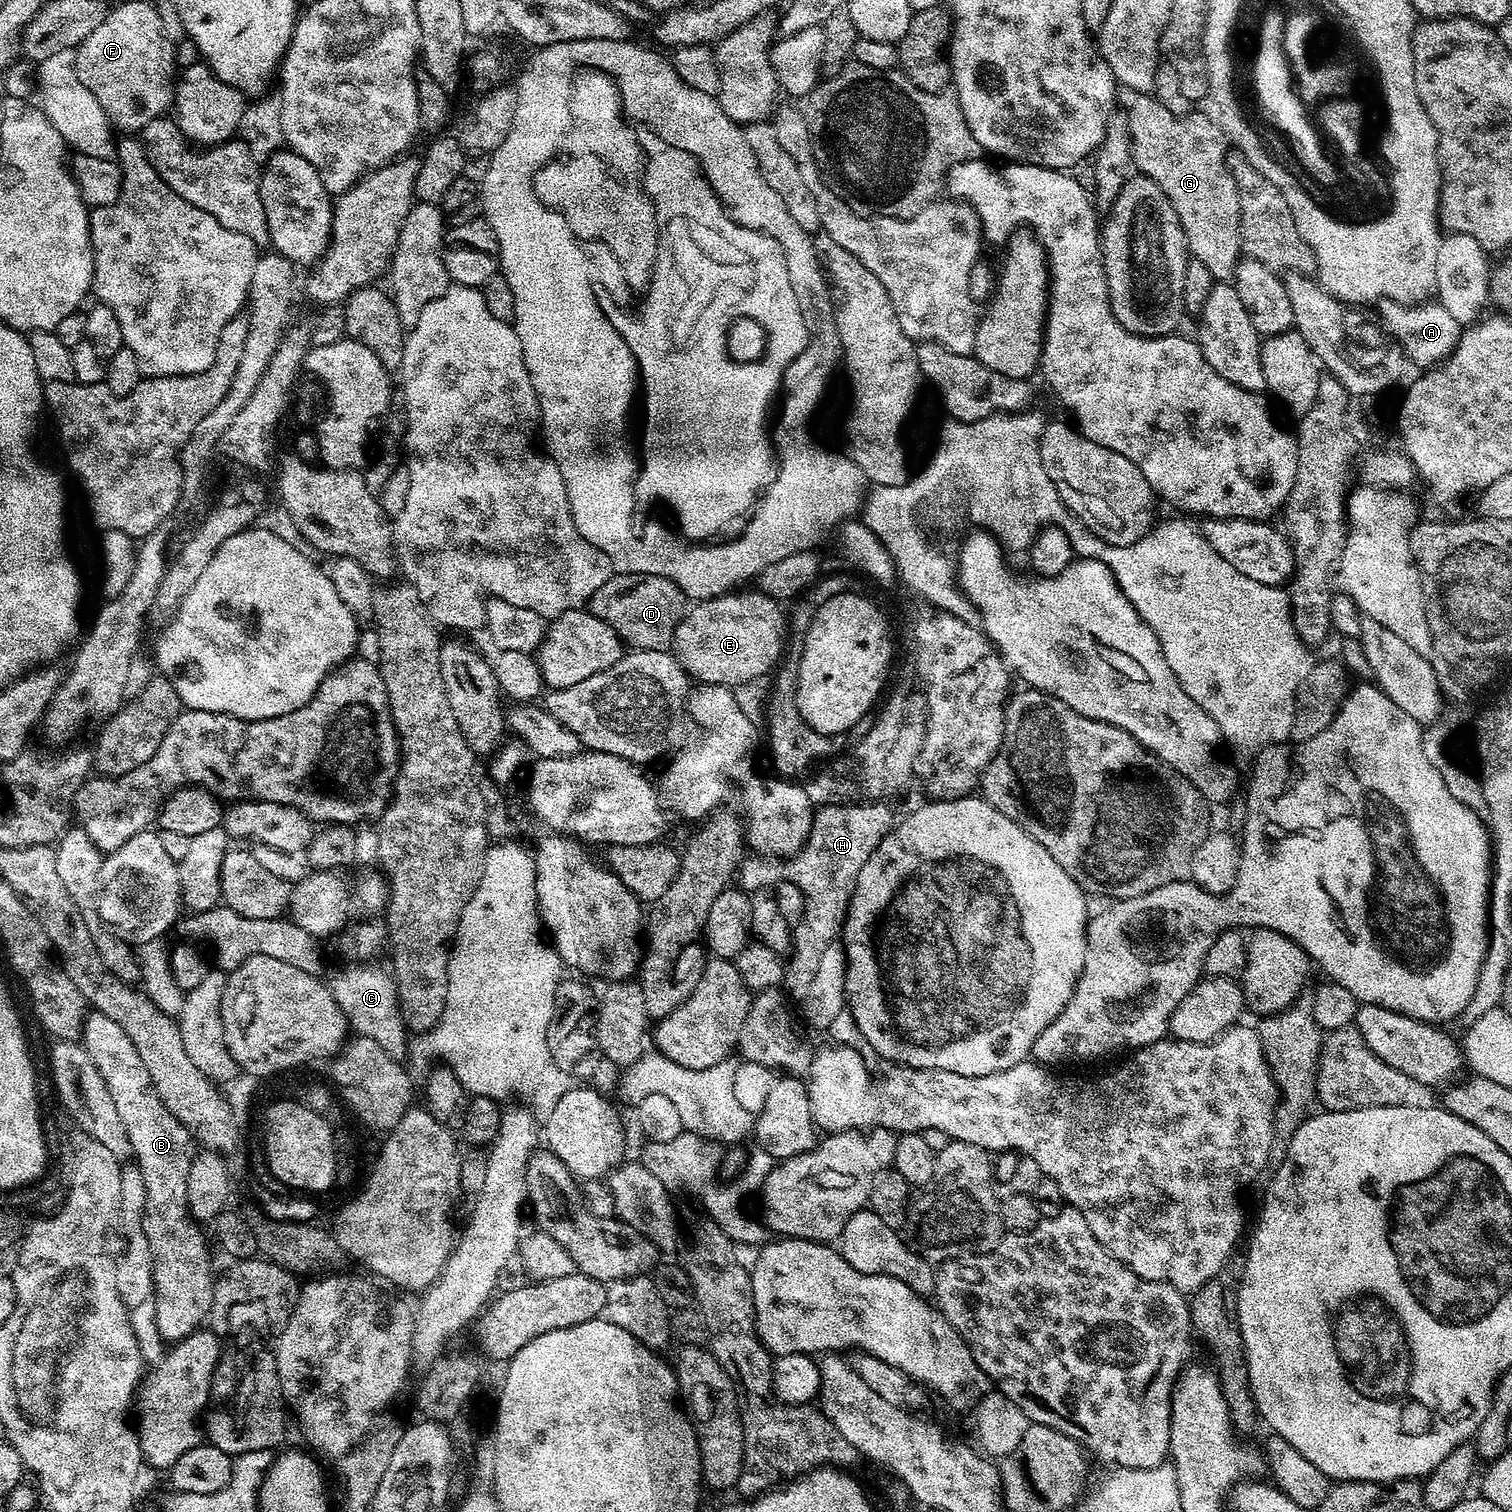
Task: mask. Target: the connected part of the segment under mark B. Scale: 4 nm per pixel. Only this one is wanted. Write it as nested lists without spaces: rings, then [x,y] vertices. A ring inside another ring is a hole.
[[[89,1011],[84,1017],[82,1043],[90,1062],[98,1066],[98,1074],[102,1074],[106,1090],[110,1090],[110,1098],[114,1098],[131,1155],[136,1155],[134,1163],[146,1188],[140,1217],[146,1242],[150,1242],[158,1334],[164,1342],[183,1340],[209,1319],[214,1285],[208,1244],[200,1229],[203,1227],[189,1216],[186,1202],[186,1178],[194,1155],[193,1133],[166,1110],[150,1082],[146,1066],[142,1066],[142,1058],[138,1058],[138,1050],[134,1050],[134,1042],[130,1042],[126,1030],[122,1030],[114,1018]]]

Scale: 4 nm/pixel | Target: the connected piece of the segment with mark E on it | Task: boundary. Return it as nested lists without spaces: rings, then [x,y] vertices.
[[[757,589],[748,592],[729,592],[721,596],[716,596],[708,600],[697,601],[686,613],[683,619],[680,620],[678,626],[675,628],[674,638],[672,639],[671,653],[675,660],[687,675],[697,683],[722,685],[724,687],[739,688],[744,684],[748,684],[764,675],[767,677],[774,669],[776,664],[779,663],[783,655],[783,646],[786,642],[786,614],[781,610],[783,608],[781,603],[772,596],[766,595],[764,592]]]

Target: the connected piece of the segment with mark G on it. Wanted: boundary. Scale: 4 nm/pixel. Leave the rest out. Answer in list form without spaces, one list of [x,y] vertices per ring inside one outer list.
[[[1136,94],[1131,97],[1133,100],[1128,104],[1128,112],[1126,111],[1126,119],[1130,126],[1130,138],[1132,139],[1132,162],[1135,171],[1142,176],[1148,176],[1154,182],[1158,182],[1158,186],[1162,186],[1162,194],[1166,194],[1166,198],[1170,198],[1170,206],[1174,206],[1174,210],[1178,214],[1178,222],[1184,231],[1184,237],[1188,243],[1188,251],[1191,259],[1196,260],[1209,272],[1216,282],[1228,282],[1236,275],[1236,264],[1242,258],[1240,249],[1240,204],[1239,190],[1236,185],[1233,165],[1228,160],[1228,148],[1230,152],[1230,144],[1220,125],[1216,123],[1211,115],[1203,116],[1199,110],[1193,110],[1187,116],[1179,116],[1178,114],[1170,114],[1170,110],[1166,110],[1166,106],[1162,106],[1156,101],[1155,95],[1152,94]]]

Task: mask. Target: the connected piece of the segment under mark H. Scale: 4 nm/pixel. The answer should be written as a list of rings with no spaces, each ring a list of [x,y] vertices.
[[[884,802],[826,805],[813,815],[812,829],[808,835],[808,840],[795,856],[791,858],[769,858],[753,855],[751,858],[745,859],[738,869],[739,887],[749,894],[755,893],[757,890],[771,889],[784,880],[789,880],[790,883],[802,890],[804,916],[794,928],[794,949],[786,960],[783,987],[786,989],[795,1011],[800,1016],[801,1014],[804,1015],[805,1022],[812,1028],[828,1030],[838,1012],[846,1008],[844,975],[848,969],[848,962],[846,945],[842,939],[844,921],[859,875],[862,874],[862,868],[866,866],[866,862],[870,862],[870,856],[874,854],[877,846],[888,837],[893,827],[892,812],[884,805]]]

